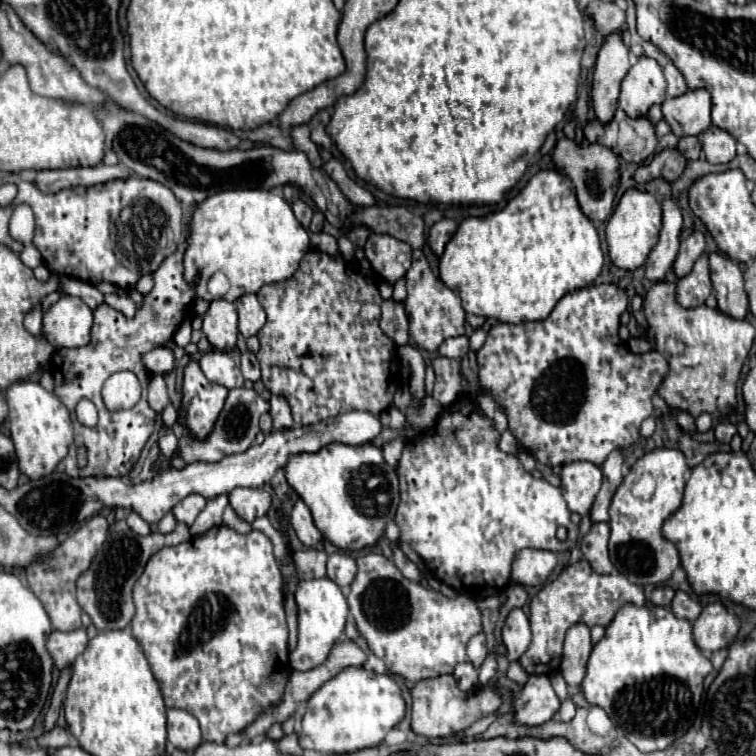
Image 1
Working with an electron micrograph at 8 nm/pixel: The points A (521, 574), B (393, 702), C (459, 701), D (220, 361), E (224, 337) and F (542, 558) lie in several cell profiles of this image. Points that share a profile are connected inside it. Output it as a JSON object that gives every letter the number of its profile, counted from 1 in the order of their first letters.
{"A":1,"B":2,"C":3,"D":4,"E":5,"F":1}

